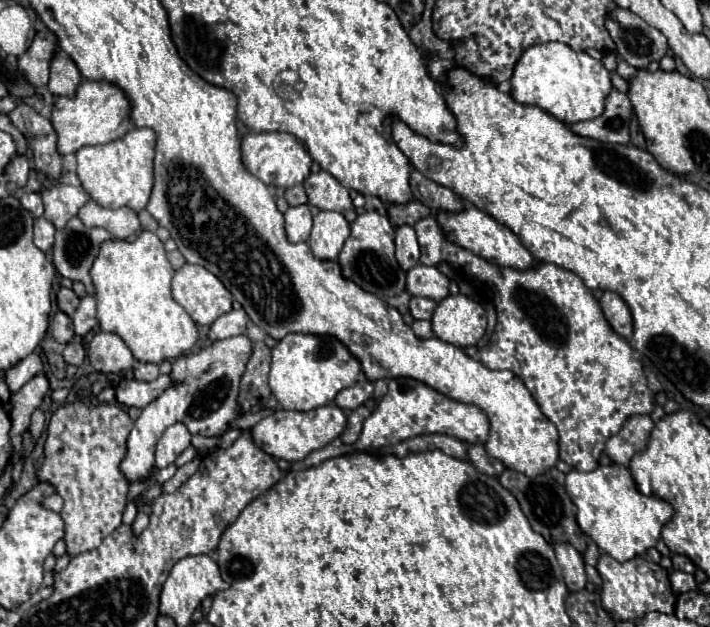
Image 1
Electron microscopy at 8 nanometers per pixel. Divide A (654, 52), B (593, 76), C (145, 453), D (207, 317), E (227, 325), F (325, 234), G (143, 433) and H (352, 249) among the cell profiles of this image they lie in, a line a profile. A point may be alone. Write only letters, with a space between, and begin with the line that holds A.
A
B
C G
D
E
F
H

